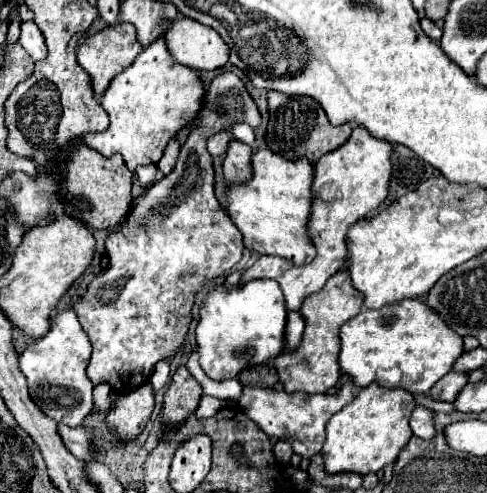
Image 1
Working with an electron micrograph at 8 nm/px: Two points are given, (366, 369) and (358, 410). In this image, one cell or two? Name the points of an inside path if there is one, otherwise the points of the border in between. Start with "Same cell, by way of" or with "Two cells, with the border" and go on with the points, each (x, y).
Two cells, with the border (359, 388), (365, 388), (376, 381), (377, 384), (387, 388), (405, 388), (408, 392), (415, 395)

